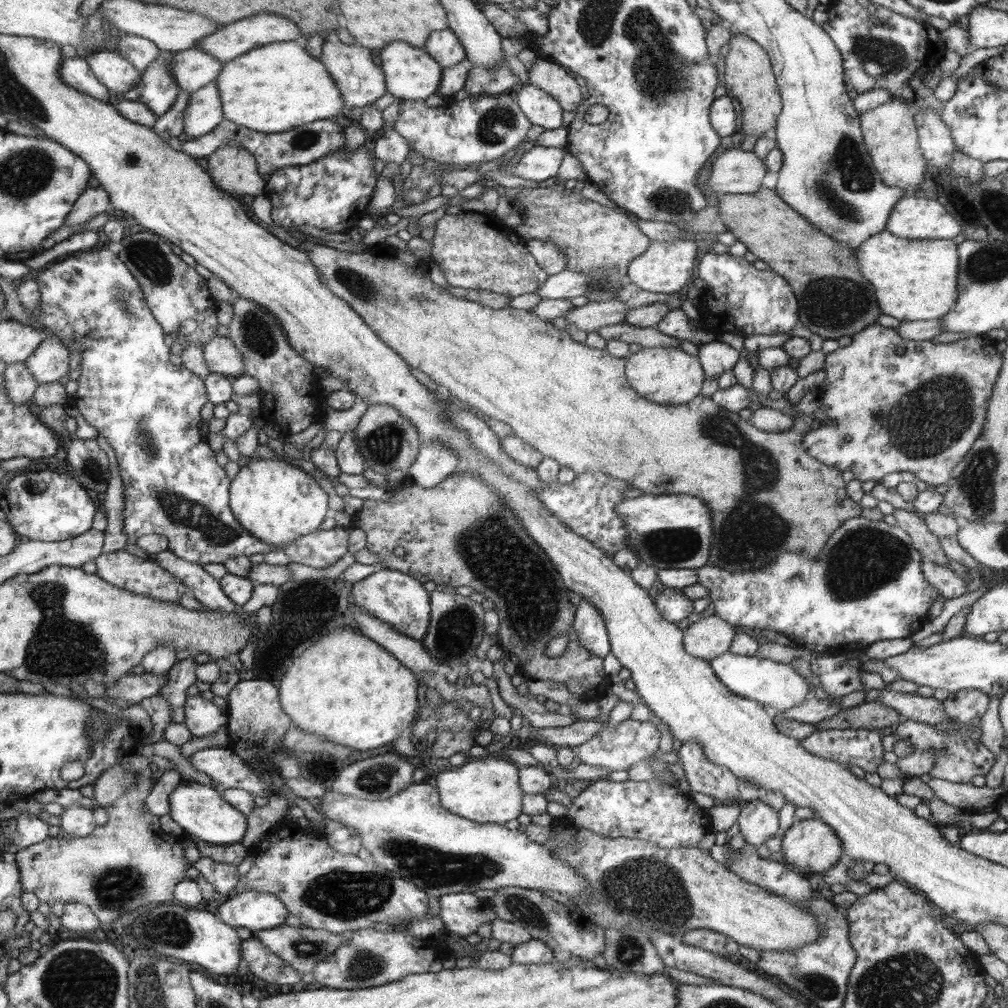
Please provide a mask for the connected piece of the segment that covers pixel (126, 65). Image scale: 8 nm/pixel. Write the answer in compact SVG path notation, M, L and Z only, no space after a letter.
M115 52L89 54L86 61L92 72L112 92L128 92L142 82L144 72Z

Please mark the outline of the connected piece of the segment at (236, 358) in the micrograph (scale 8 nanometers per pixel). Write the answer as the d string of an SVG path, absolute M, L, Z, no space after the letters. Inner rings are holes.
M215 336L203 347L203 355L212 373L229 378L245 374L245 364L236 345L224 336Z

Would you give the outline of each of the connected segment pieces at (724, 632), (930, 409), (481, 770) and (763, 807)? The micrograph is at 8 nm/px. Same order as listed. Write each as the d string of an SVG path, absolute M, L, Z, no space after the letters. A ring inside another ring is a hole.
M707 616L686 626L684 648L696 658L711 661L729 651L738 630L719 616Z
M878 323L868 325L863 331L856 332L851 337L852 343L850 345L839 346L834 352L826 355L823 366L826 377L821 383L818 394L821 407L829 421L822 424L816 422L812 429L804 433L804 448L824 465L832 466L840 471L851 470L855 479L861 483L871 480L880 482L884 476L895 472L910 472L916 475L917 480L927 483L930 487L947 484L951 479L952 468L956 468L956 465L966 456L966 452L972 448L977 436L980 436L982 432L986 406L992 396L994 383L998 378L1003 361L1003 354L996 349L996 342L990 339L987 334L971 335L968 338L948 343L934 343L930 340L904 340L896 329L884 327Z
M489 756L464 763L447 771L437 771L432 782L439 788L440 804L448 812L480 824L506 825L522 814L523 789L519 785L519 766L506 758Z
M760 799L742 806L737 823L745 842L758 849L768 838L780 833L778 810Z

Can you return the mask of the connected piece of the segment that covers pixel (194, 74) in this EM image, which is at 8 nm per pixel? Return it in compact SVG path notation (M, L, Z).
M196 47L174 53L169 70L179 90L193 93L216 80L223 68L224 63Z

